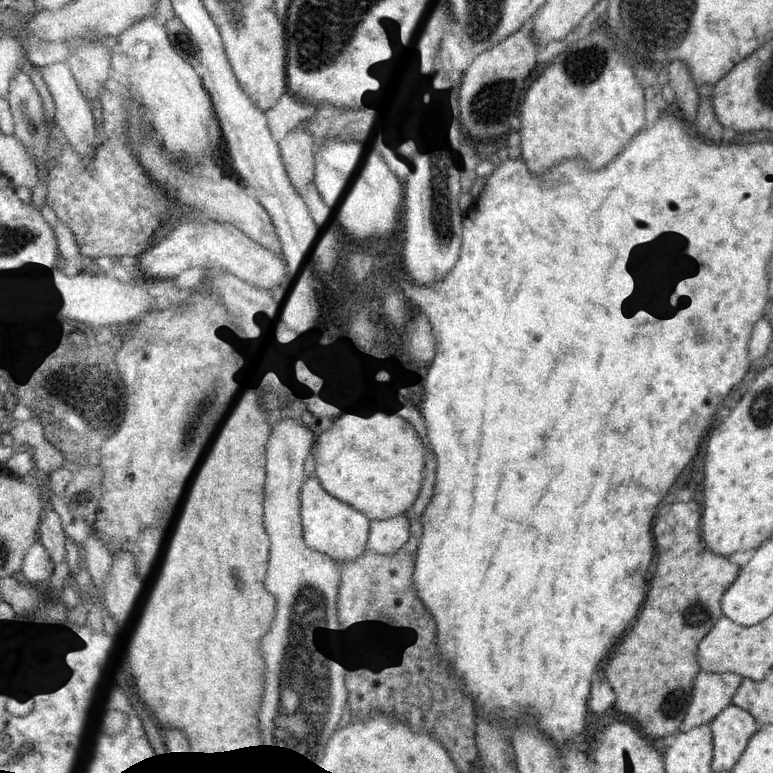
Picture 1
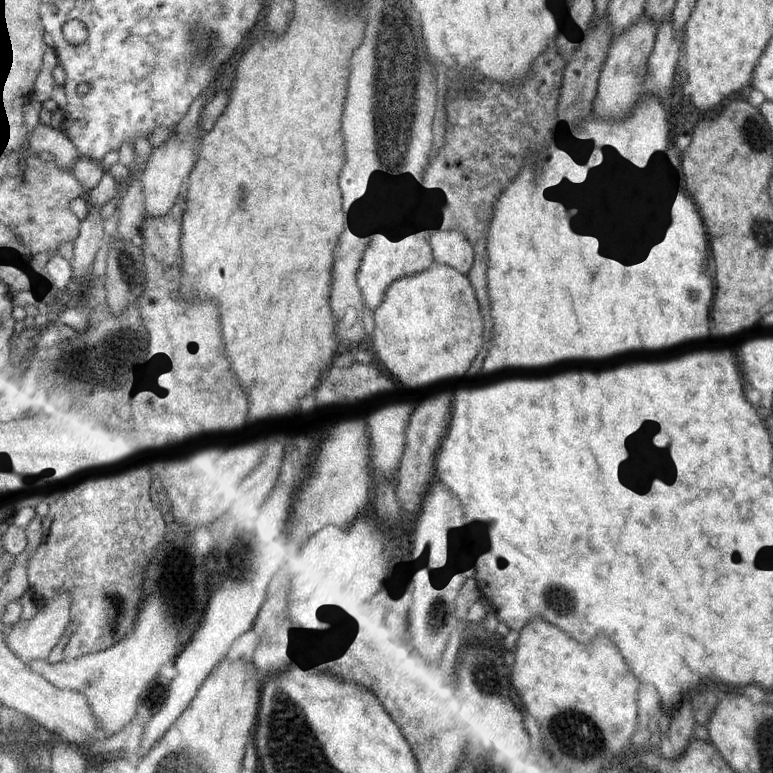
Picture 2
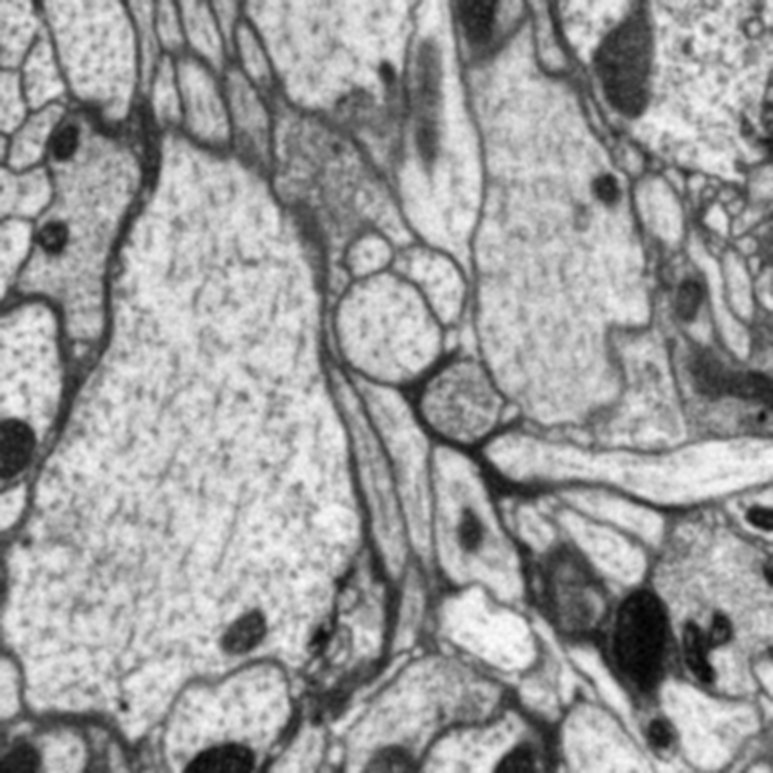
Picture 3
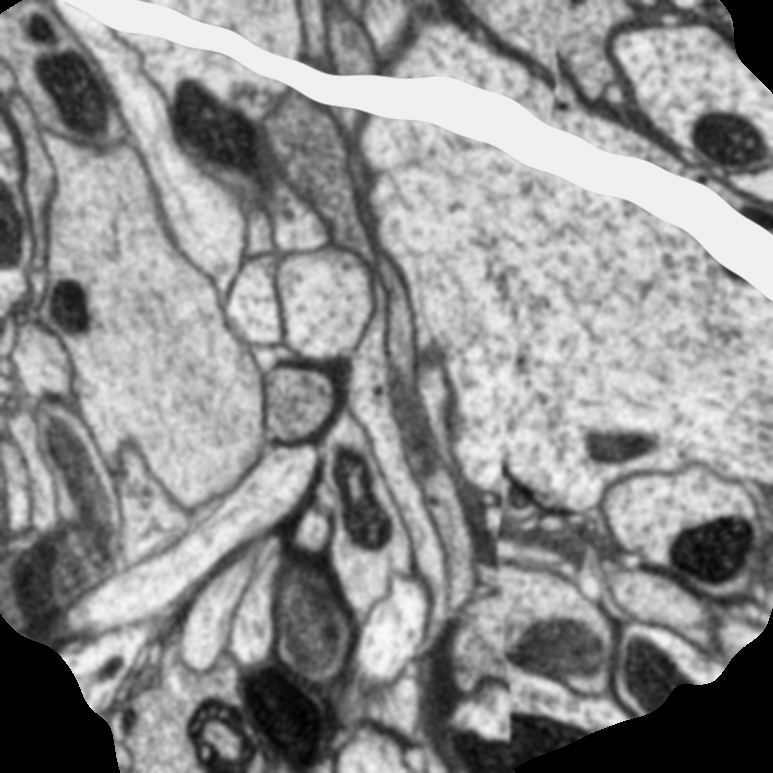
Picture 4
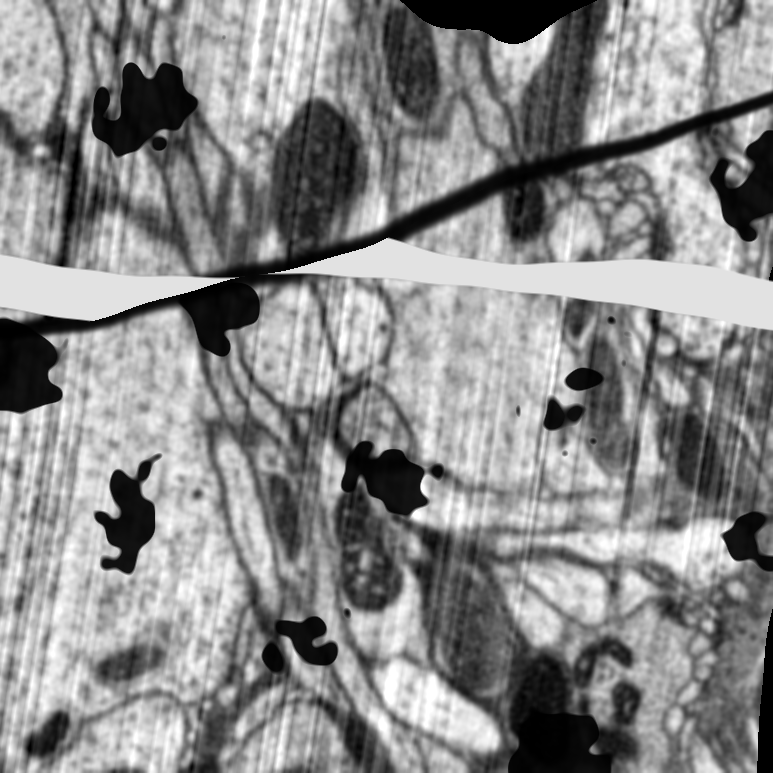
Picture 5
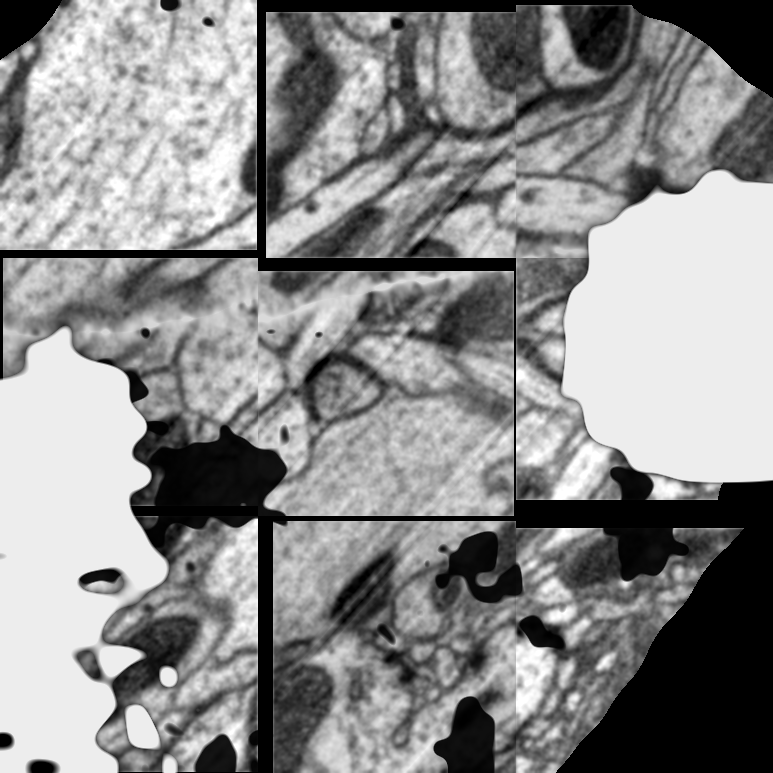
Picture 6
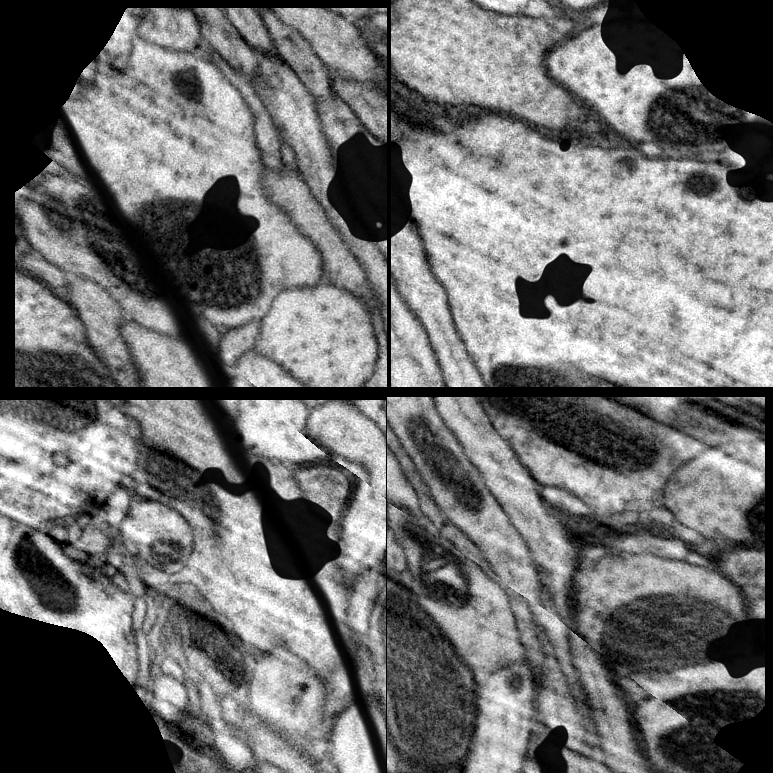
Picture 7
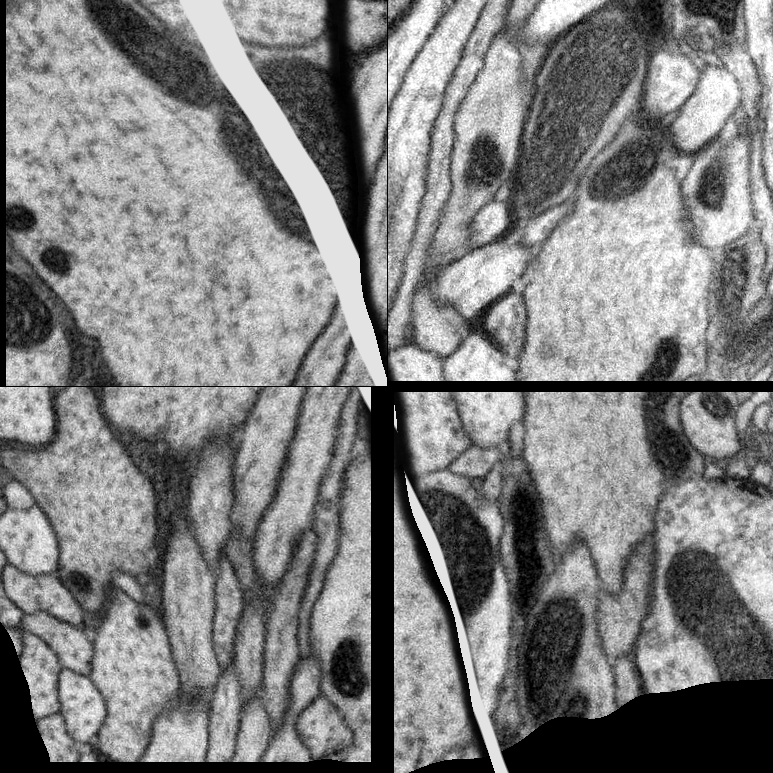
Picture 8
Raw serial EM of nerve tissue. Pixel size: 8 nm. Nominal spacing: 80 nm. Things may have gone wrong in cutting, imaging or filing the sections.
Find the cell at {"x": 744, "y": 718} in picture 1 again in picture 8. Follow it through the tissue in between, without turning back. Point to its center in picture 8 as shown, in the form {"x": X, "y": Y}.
{"x": 36, "y": 681}

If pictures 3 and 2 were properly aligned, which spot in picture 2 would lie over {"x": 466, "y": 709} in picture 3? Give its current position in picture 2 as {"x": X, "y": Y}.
{"x": 350, "y": 679}

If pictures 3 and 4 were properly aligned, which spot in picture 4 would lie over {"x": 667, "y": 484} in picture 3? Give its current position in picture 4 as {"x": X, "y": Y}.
{"x": 170, "y": 586}

